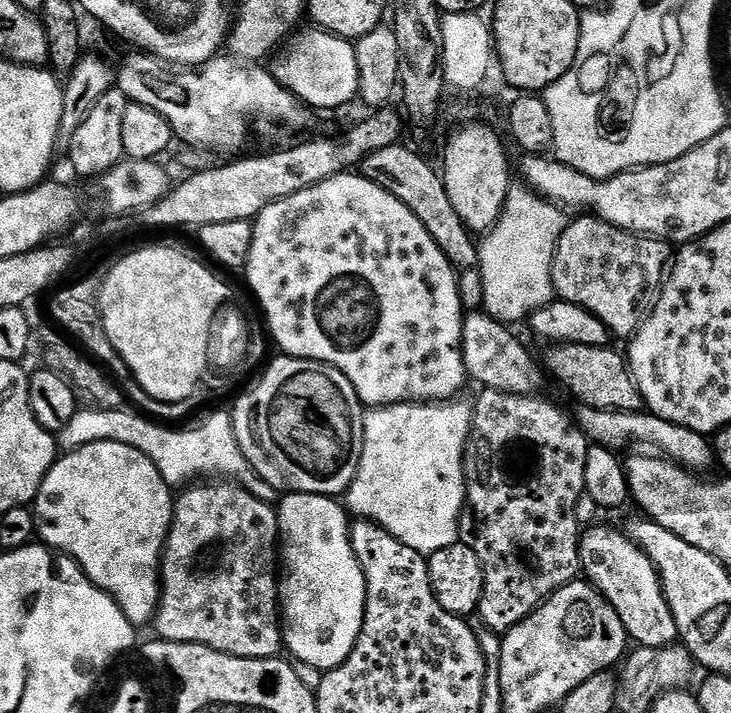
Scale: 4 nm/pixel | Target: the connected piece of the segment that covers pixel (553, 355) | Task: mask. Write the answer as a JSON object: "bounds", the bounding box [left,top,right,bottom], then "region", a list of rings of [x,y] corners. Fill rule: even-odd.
{"bounds":[542,343,642,412],"region":[[[557,343],[550,347],[542,356],[542,364],[556,380],[561,380],[579,402],[586,408],[607,408],[622,412],[641,411],[642,401],[636,383],[632,381],[632,373],[628,371],[625,357],[615,352],[612,346],[599,348],[598,346],[582,346],[581,344]]]}

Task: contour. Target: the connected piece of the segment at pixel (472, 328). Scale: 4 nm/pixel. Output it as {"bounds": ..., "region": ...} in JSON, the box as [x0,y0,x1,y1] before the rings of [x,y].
{"bounds":[462,310,546,396],"region":[[[476,310],[471,314],[465,315],[464,329],[462,330],[462,354],[464,355],[464,365],[469,377],[477,380],[484,388],[493,388],[499,392],[509,392],[515,396],[530,396],[539,393],[539,388],[546,380],[546,372],[534,357],[528,353],[528,348],[512,333],[513,329],[509,325],[495,320],[493,316],[485,314],[483,311]]]}

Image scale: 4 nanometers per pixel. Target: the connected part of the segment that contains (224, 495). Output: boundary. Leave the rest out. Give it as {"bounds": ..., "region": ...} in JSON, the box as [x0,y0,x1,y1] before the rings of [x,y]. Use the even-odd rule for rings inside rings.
{"bounds":[154,482,282,660],"region":[[[208,482],[205,488],[192,486],[181,491],[175,497],[172,509],[172,529],[168,531],[168,540],[164,544],[162,557],[162,587],[160,590],[160,607],[156,609],[154,621],[155,635],[162,640],[179,644],[201,644],[210,650],[230,654],[247,660],[266,660],[277,655],[282,648],[282,617],[278,611],[278,537],[280,522],[278,512],[273,505],[254,498],[246,489],[232,482]]]}

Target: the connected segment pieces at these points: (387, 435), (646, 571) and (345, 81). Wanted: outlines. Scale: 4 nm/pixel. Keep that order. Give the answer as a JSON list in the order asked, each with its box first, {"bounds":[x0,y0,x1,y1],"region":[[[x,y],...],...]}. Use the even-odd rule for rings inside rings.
[{"bounds":[346,402,472,554],"region":[[[460,402],[390,404],[369,411],[364,417],[364,449],[360,465],[346,493],[346,504],[357,517],[371,520],[386,529],[398,542],[431,554],[457,543],[460,536],[460,511],[466,508],[464,449],[472,430],[472,408]]]},{"bounds":[580,526,678,648],"region":[[[592,526],[580,538],[580,572],[583,579],[591,584],[611,608],[622,618],[622,626],[628,632],[629,641],[641,648],[667,648],[677,643],[678,633],[676,619],[664,596],[664,587],[660,581],[660,573],[652,565],[652,559],[644,553],[631,535],[619,532],[616,528],[598,528]]]},{"bounds":[270,29,360,108],"region":[[[301,29],[285,40],[271,57],[270,71],[277,82],[302,98],[310,108],[340,108],[359,95],[360,74],[355,45],[324,29],[309,29]]]}]

